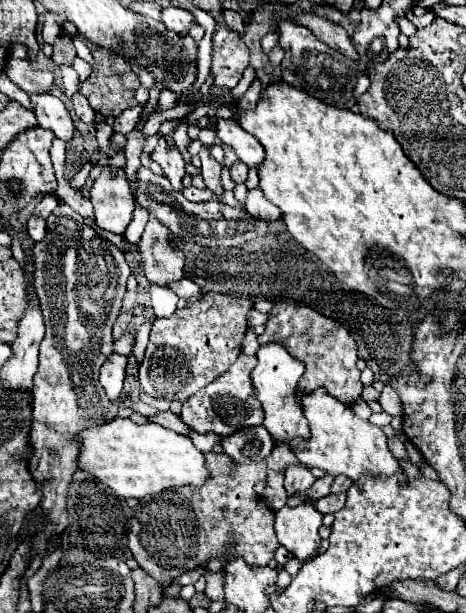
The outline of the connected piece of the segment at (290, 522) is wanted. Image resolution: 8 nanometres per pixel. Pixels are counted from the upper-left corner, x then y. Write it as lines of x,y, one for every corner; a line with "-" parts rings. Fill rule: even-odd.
314,503
298,505
298,507
282,507
276,511
274,529
278,535
278,541
296,555
296,559
304,561
310,559
318,545
320,535
318,529
322,525
322,513
316,511

